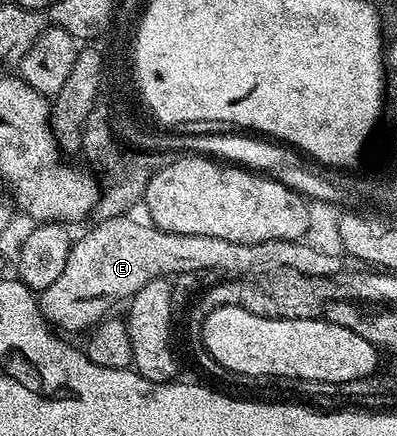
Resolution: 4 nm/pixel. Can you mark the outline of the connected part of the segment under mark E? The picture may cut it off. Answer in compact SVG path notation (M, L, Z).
M124 214L114 218L102 218L95 221L93 227L74 241L69 248L67 264L63 273L55 279L51 288L40 291L39 301L41 310L50 326L65 330L85 330L94 327L101 319L110 313L109 310L116 302L124 303L132 298L143 284L162 276L173 274L197 274L200 270L222 270L225 276L250 276L263 274L267 268L293 268L307 276L323 276L324 274L340 274L343 265L333 254L312 246L309 240L288 242L287 240L269 240L263 244L235 244L227 240L219 240L217 236L191 236L190 234L172 234L159 230L148 221L136 222L133 216Z

